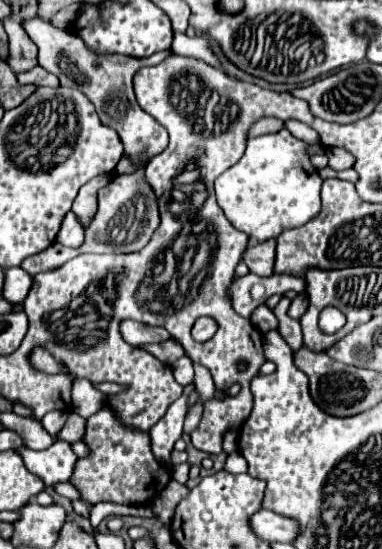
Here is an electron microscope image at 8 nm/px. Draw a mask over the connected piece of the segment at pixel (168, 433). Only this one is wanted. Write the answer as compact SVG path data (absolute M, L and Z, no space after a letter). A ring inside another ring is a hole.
M194 383L184 387L182 397L178 397L168 413L150 429L150 437L152 437L152 453L156 457L156 461L162 467L172 467L170 463L170 453L174 443L180 439L182 435L182 423L184 423L184 415L186 415L186 405L188 405L188 397L194 391Z

